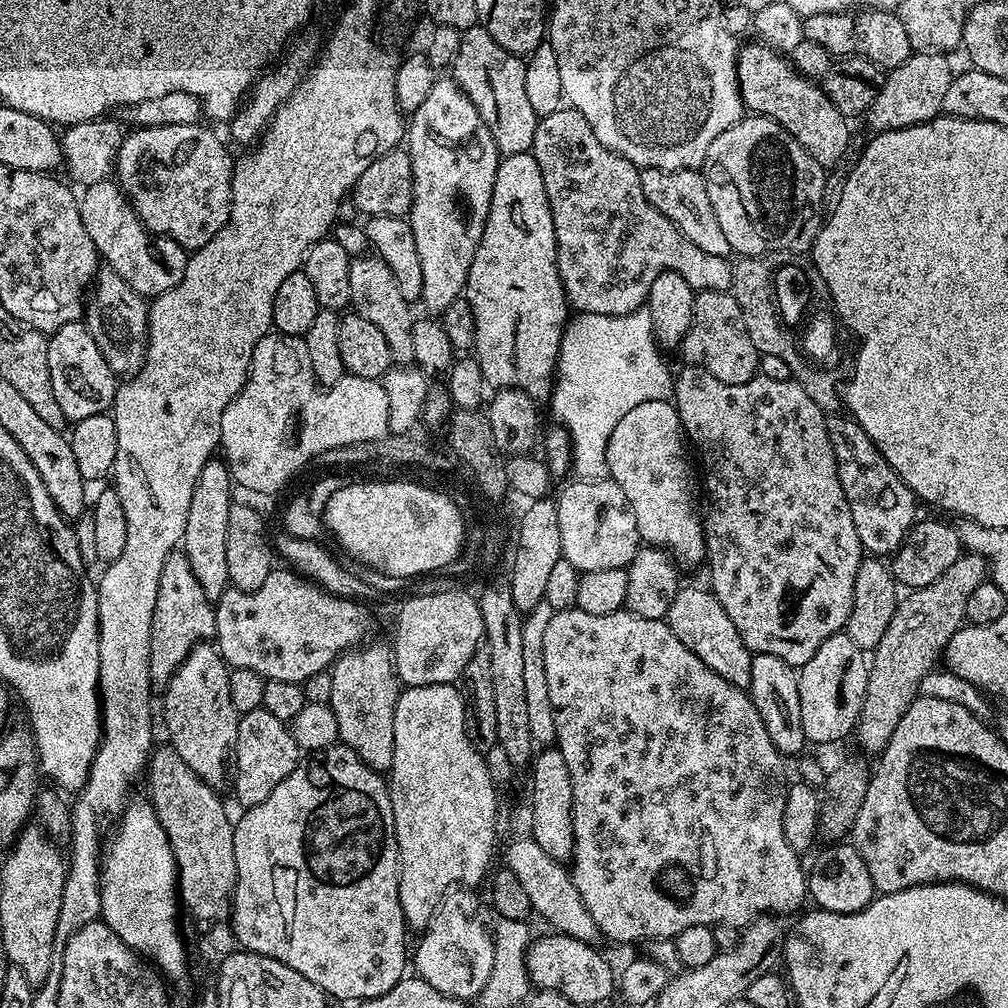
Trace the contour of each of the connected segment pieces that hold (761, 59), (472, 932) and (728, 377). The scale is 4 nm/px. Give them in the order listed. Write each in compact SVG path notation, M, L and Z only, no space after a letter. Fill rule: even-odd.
M751 42L739 49L736 58L736 77L742 94L742 102L749 113L757 116L768 116L788 131L791 136L826 170L832 170L841 162L840 159L848 152L848 124L849 117L842 115L838 106L830 102L830 98L824 92L823 87L815 80L807 80L799 70L792 64L787 55L775 52L765 44Z
M458 888L447 894L412 954L415 973L422 980L440 993L465 1002L479 997L494 966L491 929L480 918L478 900L470 892L473 891Z
M698 292L692 307L692 325L678 345L684 355L683 363L702 366L724 384L750 382L757 376L761 353L750 342L746 322L735 296L727 292Z

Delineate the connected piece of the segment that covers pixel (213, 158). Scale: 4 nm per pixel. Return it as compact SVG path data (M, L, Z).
M203 123L190 126L154 126L138 128L125 135L116 155L114 179L128 198L128 203L138 214L149 232L168 236L185 250L206 246L226 226L232 209L232 169L234 156L224 149L224 144Z

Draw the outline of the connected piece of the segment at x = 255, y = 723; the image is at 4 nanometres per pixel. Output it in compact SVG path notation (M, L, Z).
M258 707L241 715L238 722L238 746L236 747L236 774L234 793L245 809L270 798L270 790L290 774L300 763L302 753L294 742L291 727L285 721L274 718L264 707Z

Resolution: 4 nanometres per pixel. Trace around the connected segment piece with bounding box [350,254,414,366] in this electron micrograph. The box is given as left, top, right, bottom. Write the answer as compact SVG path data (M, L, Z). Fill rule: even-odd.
M375 254L355 257L350 266L350 290L352 291L351 307L366 322L374 322L382 334L386 334L386 343L390 346L393 361L400 366L411 365L414 361L414 338L412 322L414 313L410 309L410 301L402 298L398 290L398 281L394 278L394 270L386 266L386 262Z

